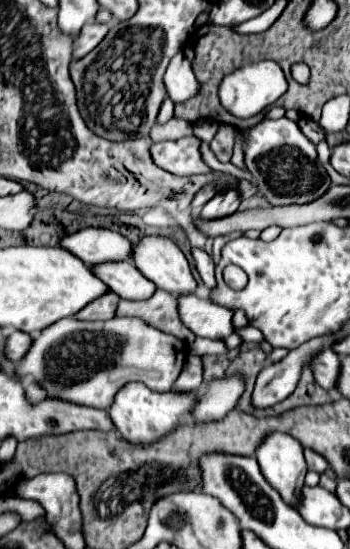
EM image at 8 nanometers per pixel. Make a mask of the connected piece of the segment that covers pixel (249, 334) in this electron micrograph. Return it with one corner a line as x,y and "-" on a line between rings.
245,326
245,328
235,328
235,334
241,338
241,342
253,342
257,344
259,340
263,340
263,334
259,330
255,330
253,326

